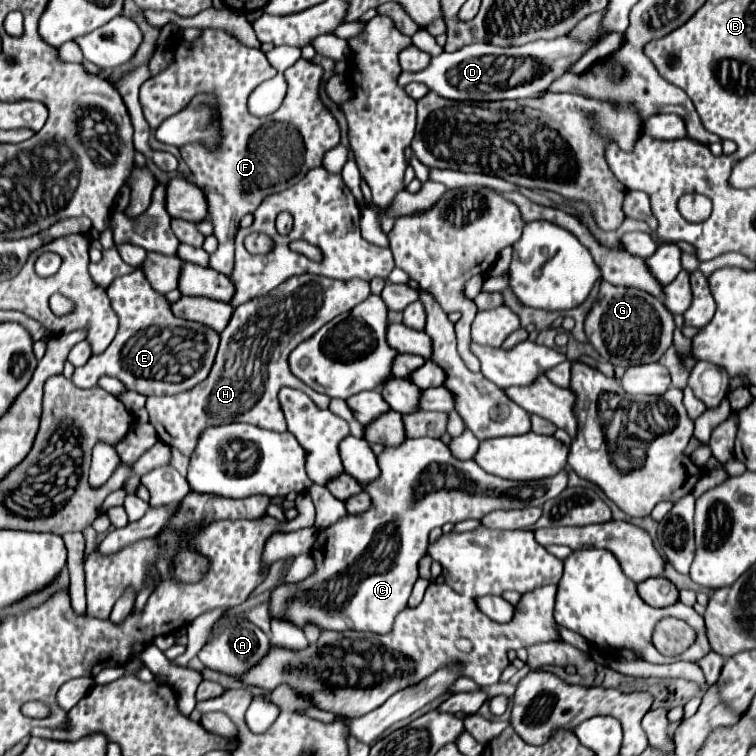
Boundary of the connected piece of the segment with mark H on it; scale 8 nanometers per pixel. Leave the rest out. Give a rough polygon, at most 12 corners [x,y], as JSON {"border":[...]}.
{"border":[[298,275],[238,305],[210,375],[146,399],[158,439],[190,457],[208,427],[282,433],[280,387],[330,397],[288,353],[368,295]]}

